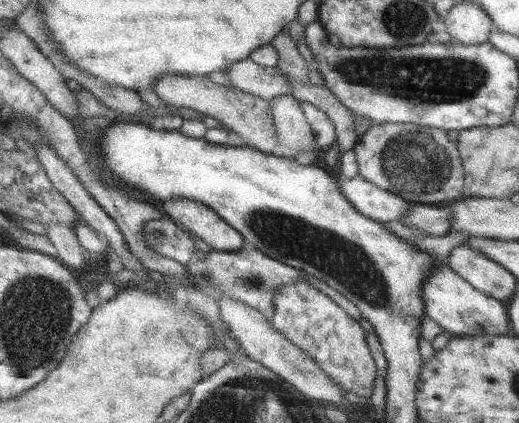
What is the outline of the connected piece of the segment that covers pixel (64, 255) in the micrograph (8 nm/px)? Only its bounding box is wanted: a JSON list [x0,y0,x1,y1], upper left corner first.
[48,223,86,267]

